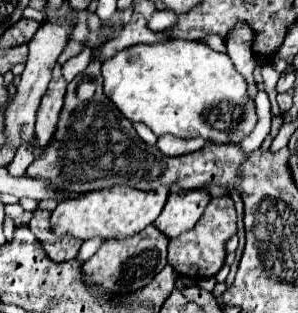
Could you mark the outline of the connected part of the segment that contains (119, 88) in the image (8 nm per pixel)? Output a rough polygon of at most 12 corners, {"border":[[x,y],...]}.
{"border":[[131,45],[103,91],[157,137],[241,143],[257,123],[229,55]]}

